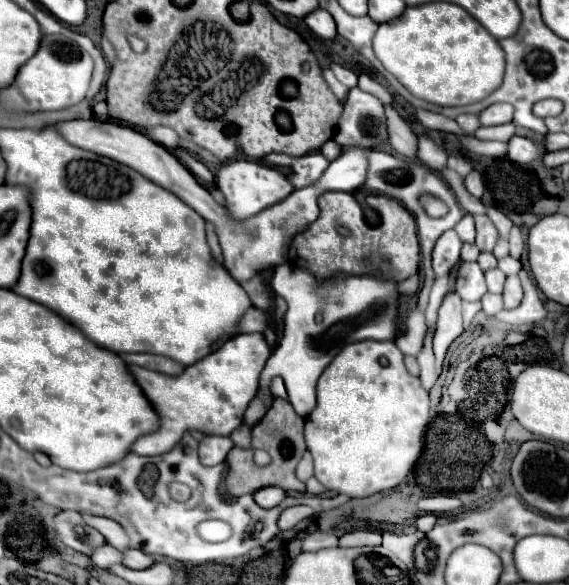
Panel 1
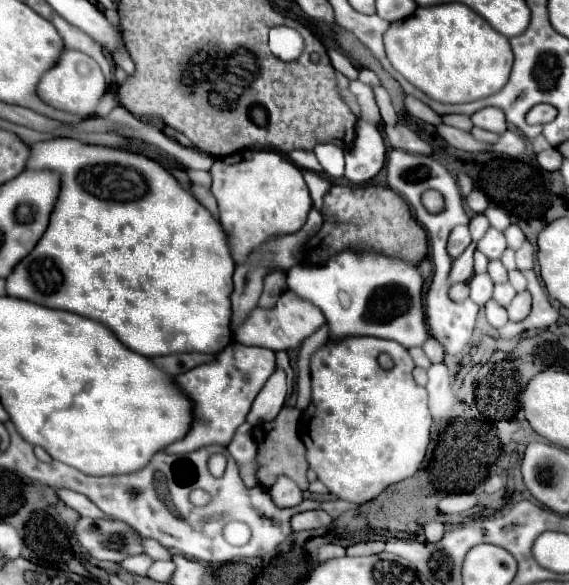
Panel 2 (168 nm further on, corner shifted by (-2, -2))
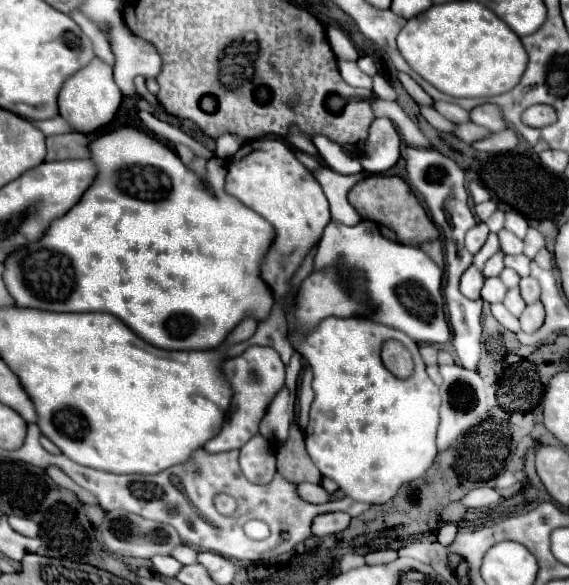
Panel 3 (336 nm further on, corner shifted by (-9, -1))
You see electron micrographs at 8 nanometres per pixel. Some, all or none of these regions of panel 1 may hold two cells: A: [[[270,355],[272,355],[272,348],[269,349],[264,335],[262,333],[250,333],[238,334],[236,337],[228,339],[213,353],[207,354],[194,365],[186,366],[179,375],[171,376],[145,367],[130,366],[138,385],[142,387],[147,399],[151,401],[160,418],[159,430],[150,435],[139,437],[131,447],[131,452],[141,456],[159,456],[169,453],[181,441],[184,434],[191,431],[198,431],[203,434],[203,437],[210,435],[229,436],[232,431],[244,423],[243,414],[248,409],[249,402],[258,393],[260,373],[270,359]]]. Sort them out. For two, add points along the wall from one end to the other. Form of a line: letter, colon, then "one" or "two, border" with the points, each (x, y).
A: one

